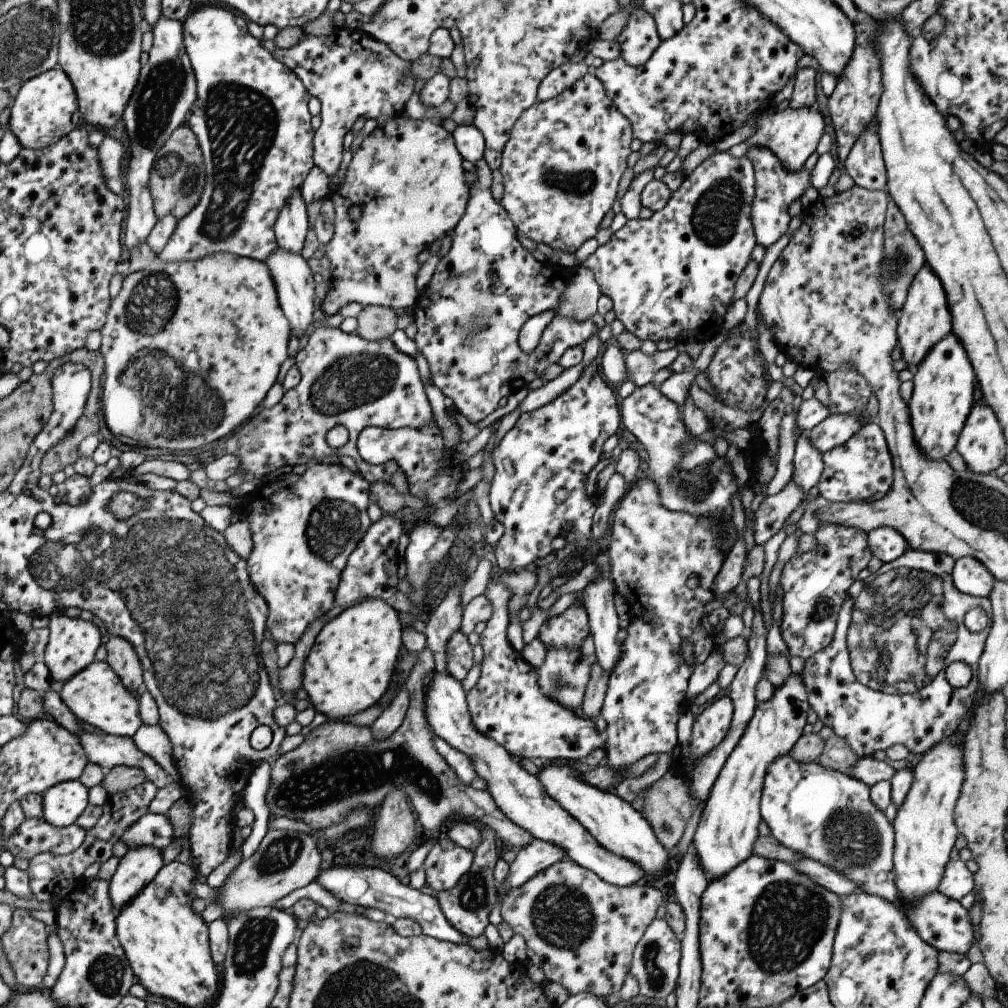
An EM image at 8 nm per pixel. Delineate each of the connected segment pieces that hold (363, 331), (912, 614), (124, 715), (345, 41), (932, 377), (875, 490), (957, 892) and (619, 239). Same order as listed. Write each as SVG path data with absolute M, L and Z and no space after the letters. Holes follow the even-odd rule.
M366 305L358 316L358 336L376 342L382 338L390 338L398 326L398 317L392 308L376 305Z
M908 549L900 558L892 562L884 563L879 570L869 580L857 580L849 589L844 598L844 602L838 612L836 628L832 642L816 652L814 656L810 656L805 662L802 672L802 679L806 686L809 708L812 708L818 715L818 720L823 723L823 726L830 727L834 730L836 736L844 738L848 742L848 746L852 748L852 752L856 752L859 757L872 757L875 752L886 750L892 744L902 744L906 746L909 752L922 756L924 752L928 752L928 748L934 748L936 744L940 744L946 736L955 734L955 730L961 725L964 718L970 714L970 709L973 706L974 695L978 688L978 668L979 660L982 656L984 644L990 632L989 627L985 627L979 632L971 632L964 625L964 616L977 606L982 608L989 619L992 618L992 607L989 598L973 597L972 595L961 593L955 586L952 580L952 573L955 564L955 559L944 553L931 553L921 550ZM952 662L966 662L972 670L972 680L962 688L954 688L952 684L946 680L945 670L948 664Z
M94 661L84 670L65 681L59 693L64 704L82 724L107 735L133 737L143 722L140 718L140 693L132 694L107 661Z
M345 26L336 28L334 32L328 33L328 36L304 34L302 42L298 42L296 46L288 49L275 48L272 51L272 56L275 56L276 60L282 62L284 66L290 67L304 83L311 96L320 100L321 124L315 130L312 158L314 164L329 177L333 177L340 170L344 135L350 132L354 124L360 119L366 121L372 118L378 122L378 125L381 125L401 116L406 102L414 92L417 80L416 76L412 74L414 72L412 62L400 58L395 52L392 52L392 49L381 43L380 40L372 38L364 30L349 29Z
M950 332L948 336L945 336L940 340L938 344L930 352L928 356L924 358L922 364L918 364L916 374L913 377L913 392L908 402L908 412L910 412L910 424L912 424L912 432L914 432L914 440L920 448L920 452L924 456L928 456L930 460L945 460L958 442L958 437L964 424L966 424L968 415L974 406L974 382L977 378L974 374L974 369L970 360L968 360L968 354L964 350L964 346L960 344L960 340Z
M877 422L866 424L840 446L822 455L823 471L818 490L822 501L832 503L868 503L882 500L888 494L894 478L891 452L888 450L884 432Z
M962 859L950 860L944 870L944 876L938 884L938 893L945 894L948 898L962 900L968 892L973 892L973 873Z
M716 151L706 158L692 174L684 178L680 188L671 193L670 200L662 210L654 211L654 214L648 219L628 219L620 230L612 233L612 238L606 244L598 245L597 251L588 256L584 262L581 262L582 266L588 266L594 272L602 295L610 297L616 318L624 324L626 331L635 334L642 342L652 341L655 343L659 340L676 340L680 343L691 340L704 343L722 332L723 327L721 325L724 320L724 314L726 314L727 309L734 301L734 284L736 284L736 280L738 280L738 276L740 276L746 264L750 262L750 254L752 254L752 249L757 244L754 227L750 220L755 190L755 174L752 162L746 156L734 158L728 151Z

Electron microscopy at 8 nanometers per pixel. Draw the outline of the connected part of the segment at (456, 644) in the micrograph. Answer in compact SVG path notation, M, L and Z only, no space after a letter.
M460 630L446 644L446 666L456 680L463 681L468 671L472 670L472 649L468 637Z

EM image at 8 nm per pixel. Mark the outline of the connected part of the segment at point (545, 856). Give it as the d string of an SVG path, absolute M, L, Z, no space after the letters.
M534 839L528 846L517 850L514 862L509 864L510 872L506 880L500 884L500 894L507 894L518 886L522 886L526 880L530 880L536 873L568 858L566 850L562 846L550 844L540 839Z

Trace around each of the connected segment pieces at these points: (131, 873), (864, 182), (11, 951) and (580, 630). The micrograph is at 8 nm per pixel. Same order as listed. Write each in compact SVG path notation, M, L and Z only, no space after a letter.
M152 846L129 849L120 859L112 879L109 892L116 912L134 900L165 865L162 852Z
M876 116L858 136L844 162L846 171L855 184L868 190L887 190L887 174L878 136Z
M14 908L13 911L12 924L4 936L1 936L2 948L17 982L26 986L28 990L39 990L43 986L42 980L49 965L49 930L43 921L33 918L29 910Z
M572 604L562 614L548 618L539 628L538 639L548 650L576 650L589 636L588 613L584 606Z

